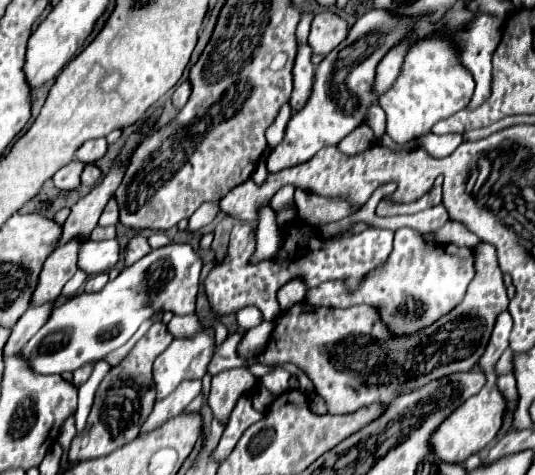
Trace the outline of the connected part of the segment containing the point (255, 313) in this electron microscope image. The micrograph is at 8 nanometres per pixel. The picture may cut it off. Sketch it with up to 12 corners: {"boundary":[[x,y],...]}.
{"boundary":[[255,306],[237,312],[241,328],[259,326],[263,316]]}

